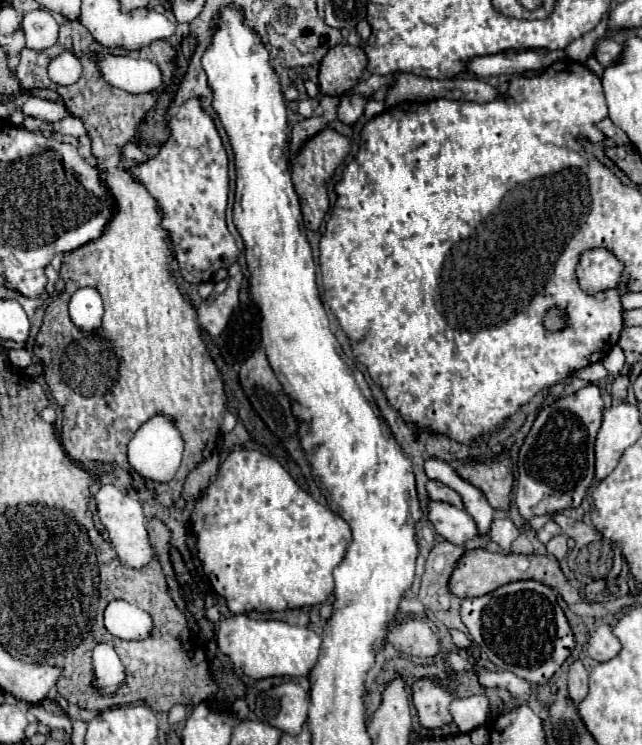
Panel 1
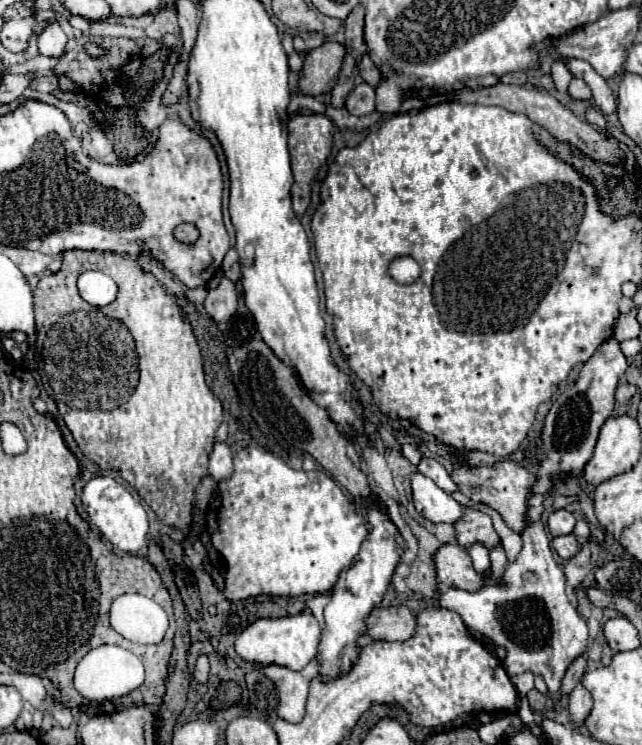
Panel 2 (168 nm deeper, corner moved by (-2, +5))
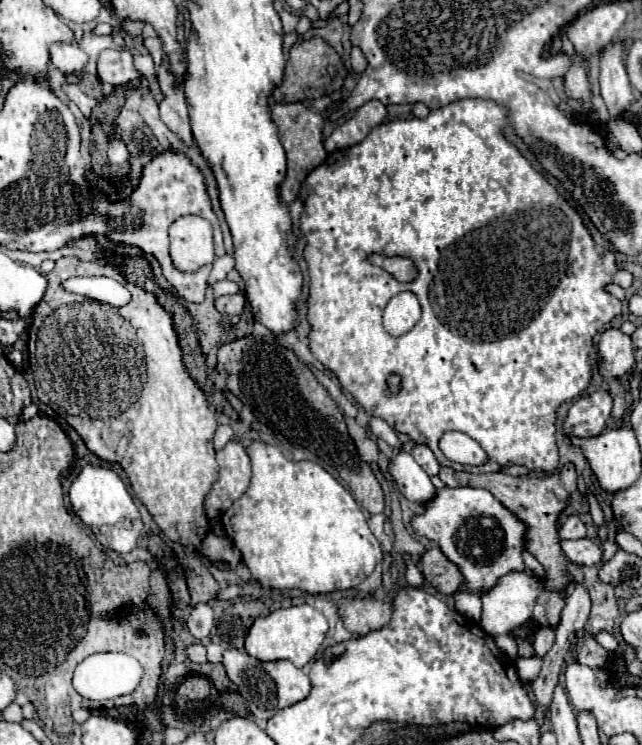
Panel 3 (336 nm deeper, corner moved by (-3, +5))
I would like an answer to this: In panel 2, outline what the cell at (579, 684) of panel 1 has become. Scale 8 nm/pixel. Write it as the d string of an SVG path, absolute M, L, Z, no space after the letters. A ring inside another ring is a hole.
M578 684L572 694L570 694L570 716L572 716L572 724L574 726L584 726L584 720L588 718L592 710L592 696L590 692Z

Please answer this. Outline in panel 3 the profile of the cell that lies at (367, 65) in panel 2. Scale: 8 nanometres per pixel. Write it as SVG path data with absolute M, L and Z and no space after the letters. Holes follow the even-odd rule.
M353 46L353 50L351 50L351 66L353 66L353 72L355 72L355 74L363 74L363 70L367 68L363 52L361 52L359 48L355 48L355 46Z

